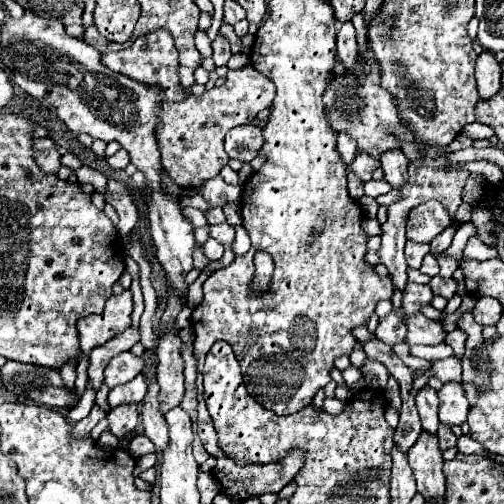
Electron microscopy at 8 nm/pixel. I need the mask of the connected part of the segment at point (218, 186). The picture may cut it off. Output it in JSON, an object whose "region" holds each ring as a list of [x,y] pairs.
{"region":[[[220,176],[210,178],[204,188],[204,198],[210,206],[224,206],[230,202],[236,202],[240,199],[241,193],[242,186],[226,184]]]}

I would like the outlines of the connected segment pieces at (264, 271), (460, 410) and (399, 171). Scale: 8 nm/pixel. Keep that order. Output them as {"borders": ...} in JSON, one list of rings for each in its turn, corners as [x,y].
{"borders":[[[[258,252],[258,256],[256,256],[256,278],[252,282],[254,292],[266,292],[266,284],[270,282],[272,270],[274,270],[272,256],[266,252]]],[[[446,382],[444,388],[438,392],[438,398],[440,398],[440,410],[438,410],[440,422],[446,424],[448,428],[462,426],[468,414],[468,400],[464,396],[462,384]]],[[[400,148],[386,150],[380,154],[380,164],[382,164],[382,170],[386,174],[386,180],[394,188],[398,188],[398,184],[402,184],[402,180],[406,180],[406,162],[408,160]]]]}

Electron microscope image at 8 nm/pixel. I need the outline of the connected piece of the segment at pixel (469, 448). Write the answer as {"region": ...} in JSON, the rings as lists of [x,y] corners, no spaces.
{"region":[[[460,436],[456,448],[458,448],[460,454],[476,454],[479,453],[480,450],[484,450],[482,444],[478,444],[476,440],[472,440],[470,436]]]}

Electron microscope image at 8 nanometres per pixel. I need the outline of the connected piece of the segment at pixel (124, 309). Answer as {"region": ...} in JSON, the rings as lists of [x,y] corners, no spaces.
{"region":[[[126,290],[120,296],[112,296],[104,312],[98,316],[86,316],[78,320],[78,334],[80,334],[80,350],[88,356],[96,346],[106,344],[116,334],[124,332],[130,326],[132,314],[132,292]]]}

